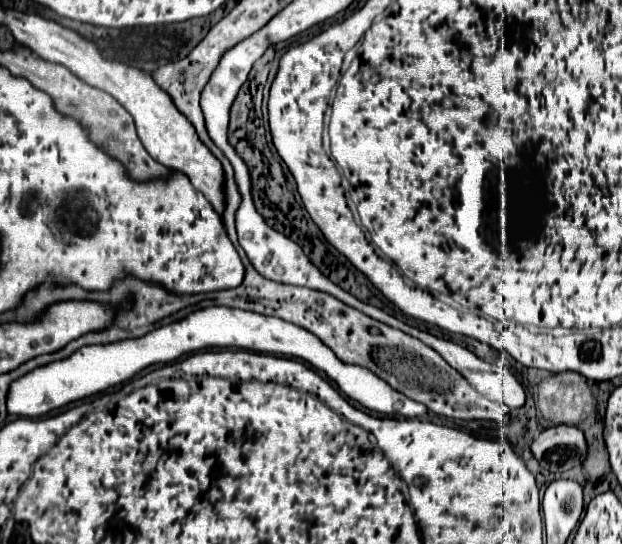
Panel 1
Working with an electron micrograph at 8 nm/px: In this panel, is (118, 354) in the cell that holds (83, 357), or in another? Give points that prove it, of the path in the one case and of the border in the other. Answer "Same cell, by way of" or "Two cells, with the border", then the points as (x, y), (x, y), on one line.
Same cell, by way of (100, 356)

